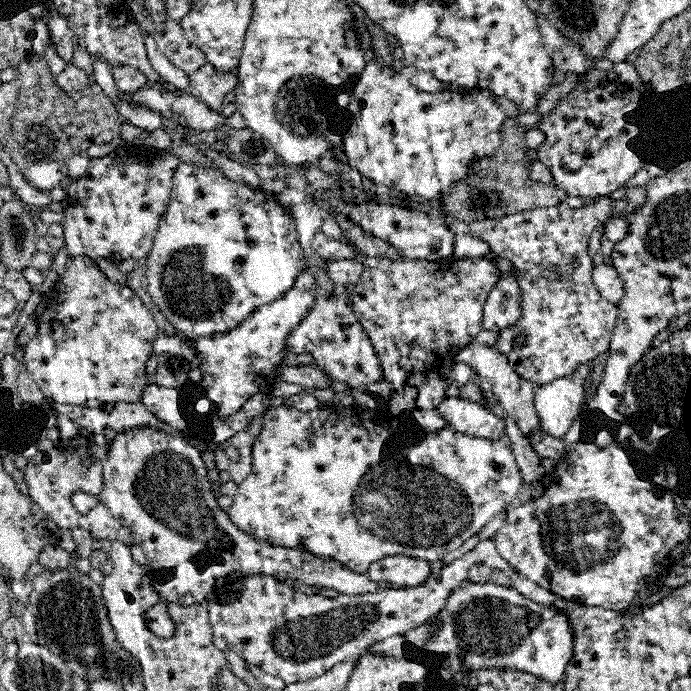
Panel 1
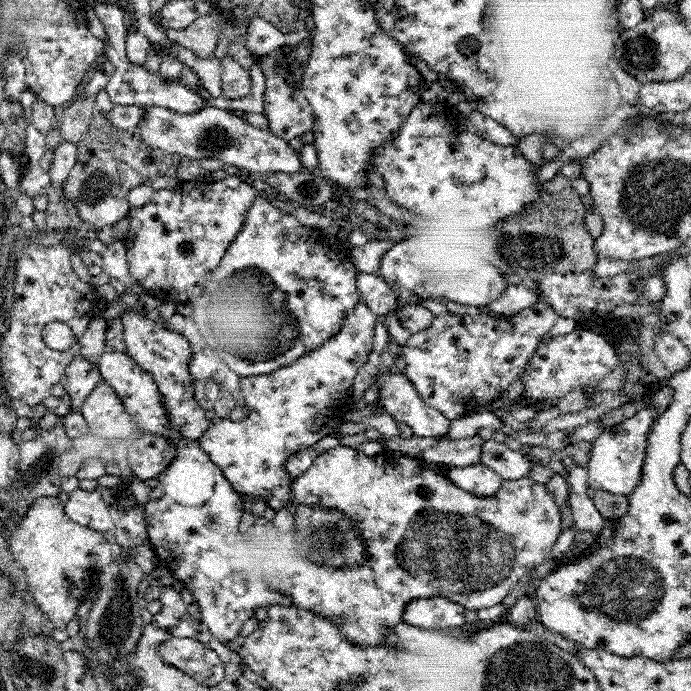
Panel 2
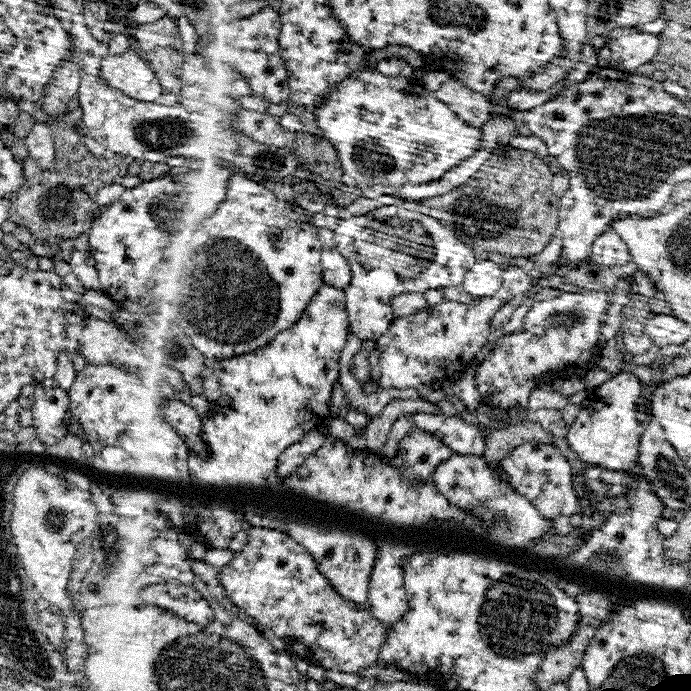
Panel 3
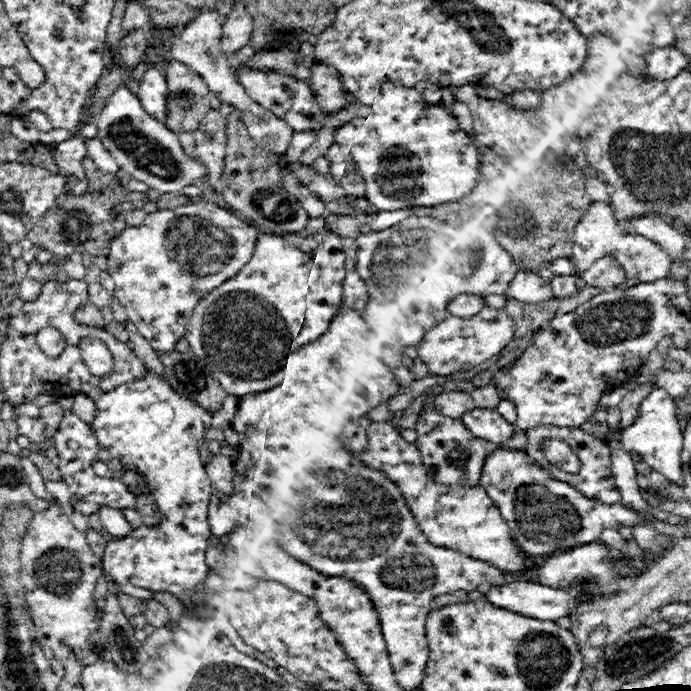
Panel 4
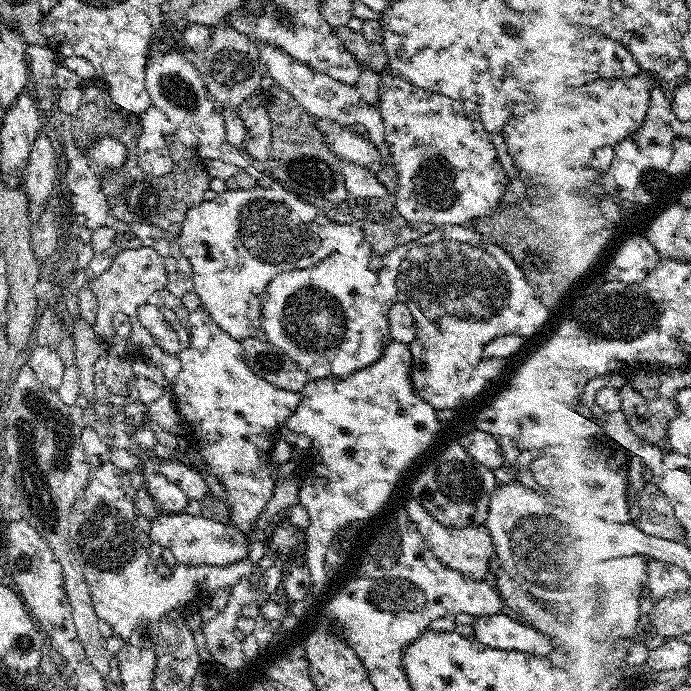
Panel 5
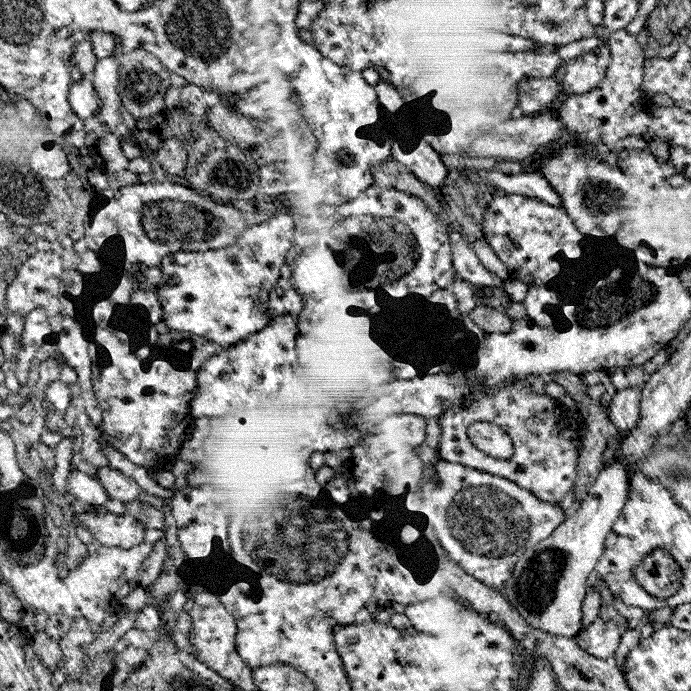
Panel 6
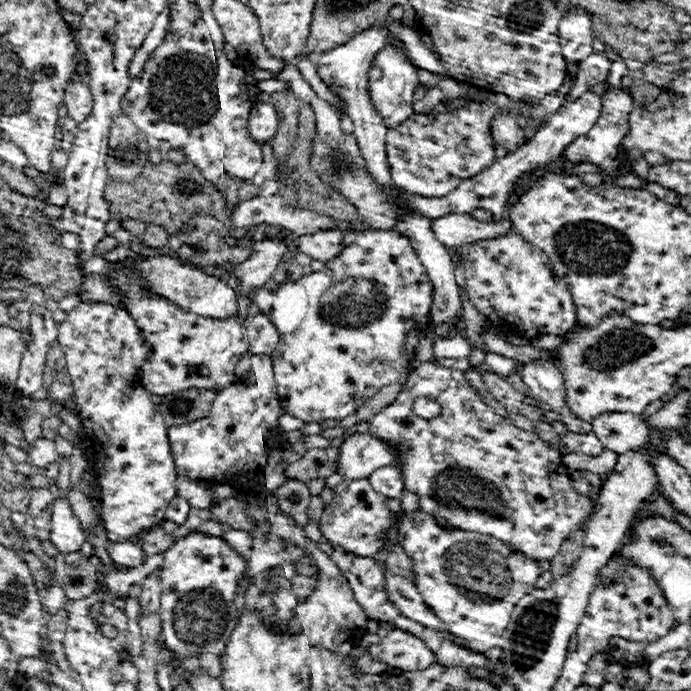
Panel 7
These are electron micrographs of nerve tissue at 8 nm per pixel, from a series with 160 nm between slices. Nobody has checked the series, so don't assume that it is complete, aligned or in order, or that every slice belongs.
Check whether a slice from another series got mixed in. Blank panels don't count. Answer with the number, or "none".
none

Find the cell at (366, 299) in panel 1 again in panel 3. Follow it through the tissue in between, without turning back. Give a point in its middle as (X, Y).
(440, 342)

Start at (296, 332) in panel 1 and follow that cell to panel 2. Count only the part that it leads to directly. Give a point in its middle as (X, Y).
(401, 399)

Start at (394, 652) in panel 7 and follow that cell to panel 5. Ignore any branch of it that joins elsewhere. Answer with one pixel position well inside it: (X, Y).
(499, 632)

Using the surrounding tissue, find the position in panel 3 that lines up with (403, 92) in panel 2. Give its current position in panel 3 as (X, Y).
(370, 63)

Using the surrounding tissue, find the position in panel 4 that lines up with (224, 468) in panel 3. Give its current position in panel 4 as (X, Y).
(242, 492)

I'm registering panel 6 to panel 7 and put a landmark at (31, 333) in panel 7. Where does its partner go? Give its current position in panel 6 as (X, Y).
(46, 270)

